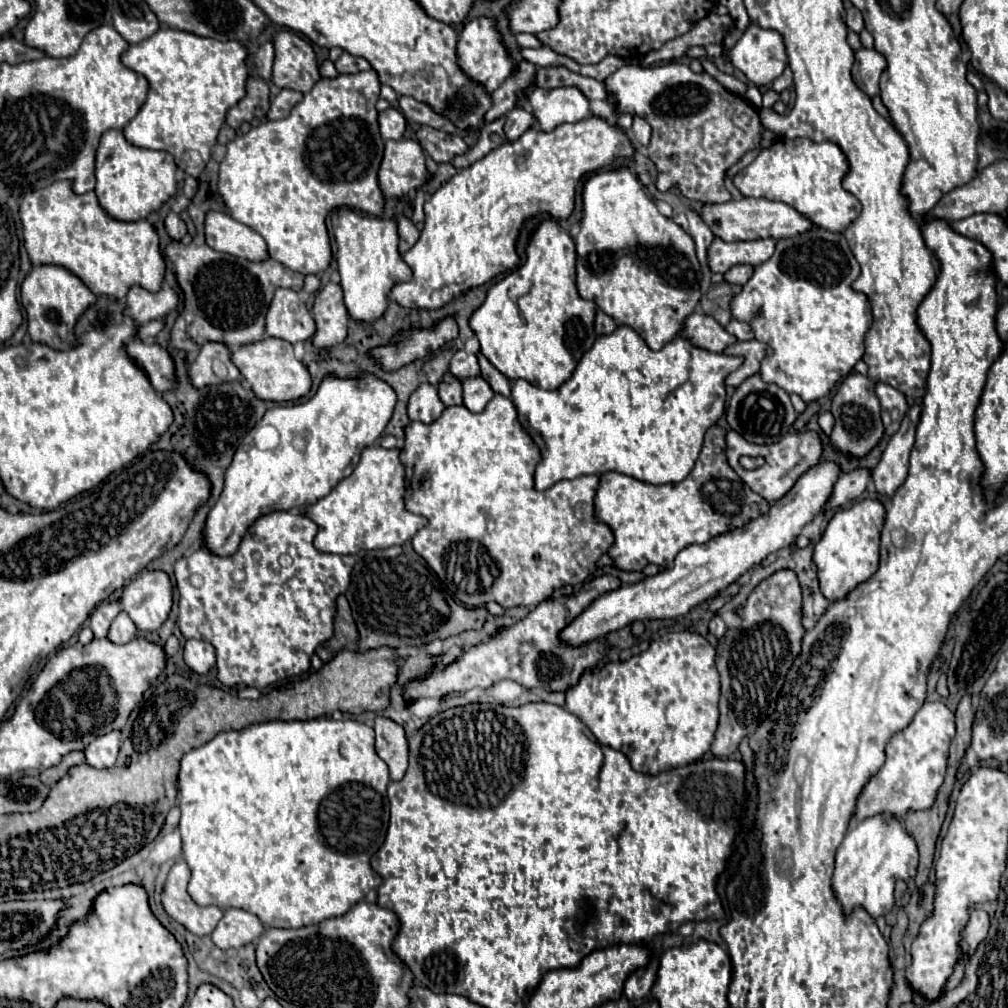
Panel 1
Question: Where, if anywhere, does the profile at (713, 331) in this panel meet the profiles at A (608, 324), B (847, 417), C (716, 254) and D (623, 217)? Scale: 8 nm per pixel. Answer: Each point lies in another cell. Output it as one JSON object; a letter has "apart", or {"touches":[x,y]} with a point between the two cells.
{"A":"apart","B":"apart","C":"apart","D":{"touches":[684,320]}}

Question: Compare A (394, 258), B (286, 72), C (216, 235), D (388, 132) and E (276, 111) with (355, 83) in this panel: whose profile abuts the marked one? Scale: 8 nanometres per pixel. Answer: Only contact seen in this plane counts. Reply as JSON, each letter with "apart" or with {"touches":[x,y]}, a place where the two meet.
{"A":{"touches":[355,209]},"B":{"touches":[313,86]},"C":{"touches":[250,228]},"D":{"touches":[378,127]},"E":{"touches":[289,112]}}

